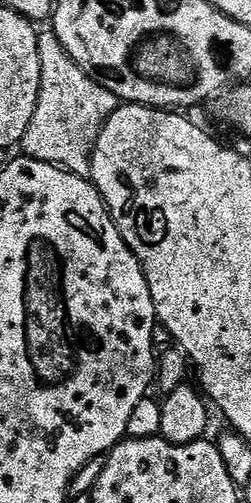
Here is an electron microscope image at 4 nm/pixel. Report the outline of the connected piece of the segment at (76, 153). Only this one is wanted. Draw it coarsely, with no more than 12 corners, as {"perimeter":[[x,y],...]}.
{"perimeter":[[38,34],[40,92],[23,154],[92,169],[110,89]]}

